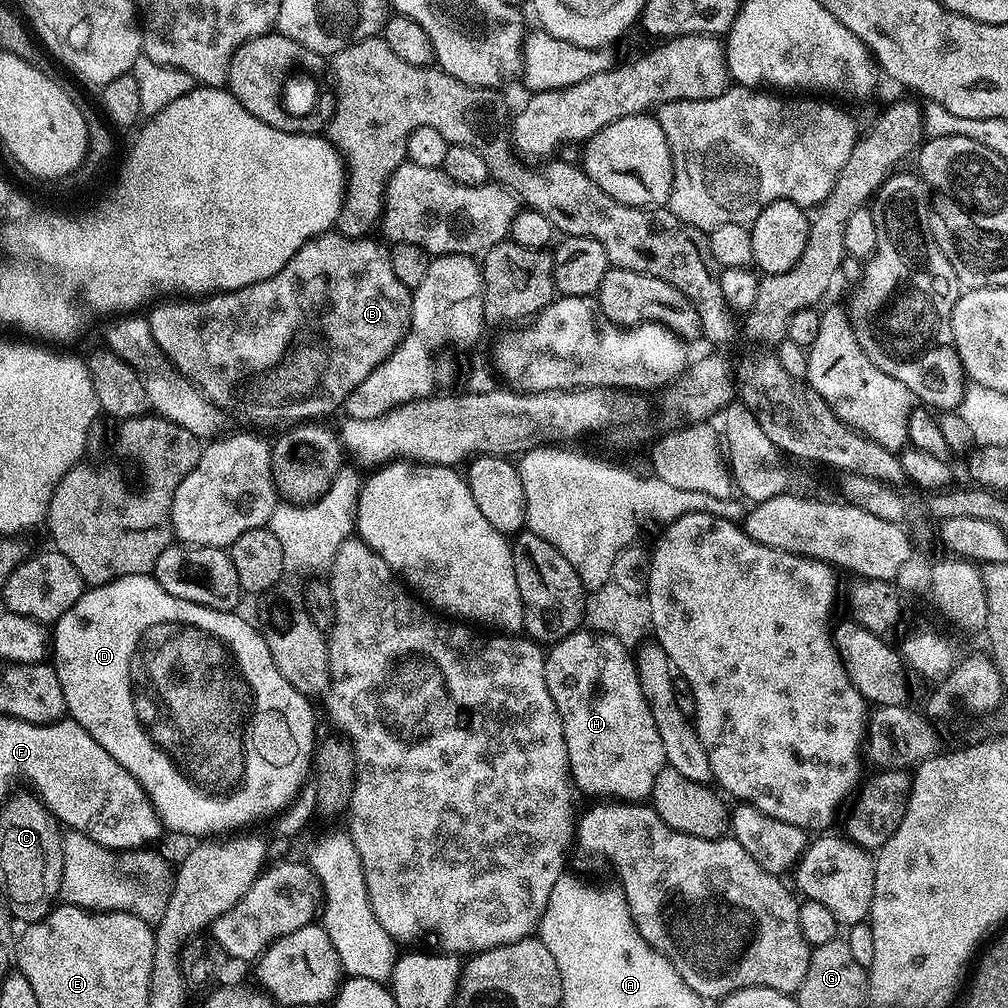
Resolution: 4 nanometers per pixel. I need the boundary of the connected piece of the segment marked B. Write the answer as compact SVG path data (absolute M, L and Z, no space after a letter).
M329 230L324 233L322 236L315 236L312 240L308 240L305 242L298 254L294 256L282 268L282 270L278 270L278 274L274 274L274 278L266 278L262 282L254 282L250 286L246 286L245 288L239 288L238 290L234 290L233 292L218 292L215 294L209 294L203 298L168 298L163 302L157 303L152 313L147 313L146 319L148 321L148 325L150 326L150 330L154 334L154 342L158 342L158 346L164 352L164 357L167 358L173 366L176 367L177 371L181 373L193 385L195 388L199 388L201 394L213 405L213 407L219 410L221 413L226 414L226 412L233 412L236 416L241 416L244 420L249 420L252 424L284 424L280 426L292 426L297 422L312 422L317 418L328 418L324 416L328 416L331 414L335 408L339 409L341 405L344 403L344 399L346 399L351 392L358 386L358 382L362 382L366 379L372 371L374 371L377 366L379 366L382 361L388 357L394 349L396 349L400 341L404 339L404 335L408 332L408 323L410 322L410 314L412 313L412 292L406 286L402 286L402 282L398 282L398 278L394 275L394 270L390 266L390 262L388 261L388 252L385 249L380 249L378 245L375 244L375 239L365 238L362 240L351 240L350 238L346 238L345 236L341 236L339 232L335 230Z

